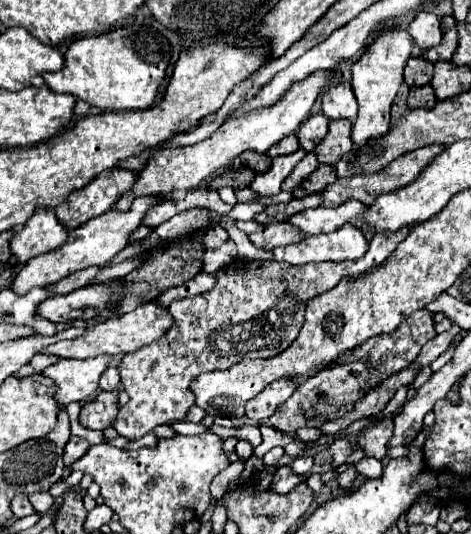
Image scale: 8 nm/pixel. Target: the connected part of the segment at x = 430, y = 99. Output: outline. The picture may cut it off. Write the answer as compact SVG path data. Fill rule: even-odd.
M430 84L420 88L410 88L410 94L408 94L410 108L432 108L434 104L436 104L436 94Z

